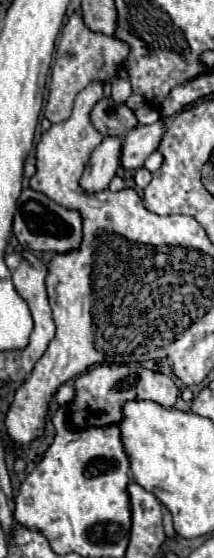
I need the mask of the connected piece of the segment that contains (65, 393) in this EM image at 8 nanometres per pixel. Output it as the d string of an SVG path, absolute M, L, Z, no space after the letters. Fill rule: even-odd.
M72 382L62 384L62 386L58 388L58 392L54 394L54 402L58 402L60 406L68 404L72 398L74 398L74 388L72 388Z

